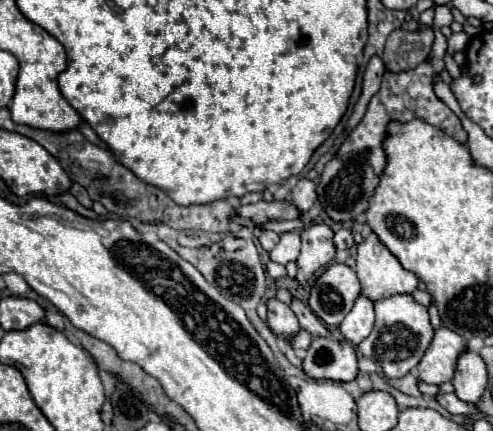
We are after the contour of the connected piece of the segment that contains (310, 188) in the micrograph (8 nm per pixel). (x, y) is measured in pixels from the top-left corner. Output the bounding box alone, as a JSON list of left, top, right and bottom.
[290,179,316,211]

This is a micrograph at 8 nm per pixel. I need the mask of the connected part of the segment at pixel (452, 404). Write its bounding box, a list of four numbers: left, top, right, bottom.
[436,393,476,415]

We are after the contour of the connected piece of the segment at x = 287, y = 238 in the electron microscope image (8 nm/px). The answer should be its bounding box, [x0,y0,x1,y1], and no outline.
[270,231,300,265]

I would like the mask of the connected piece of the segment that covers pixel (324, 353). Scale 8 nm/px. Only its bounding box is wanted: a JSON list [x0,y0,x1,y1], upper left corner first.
[304,337,358,381]

